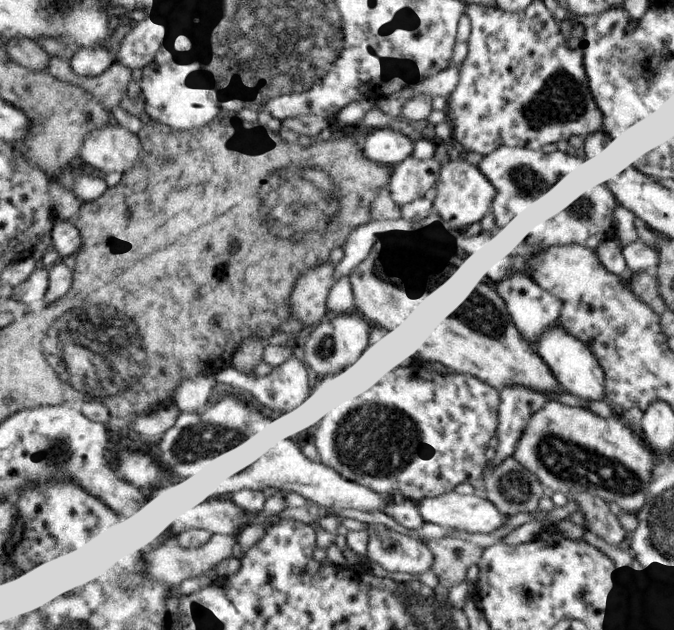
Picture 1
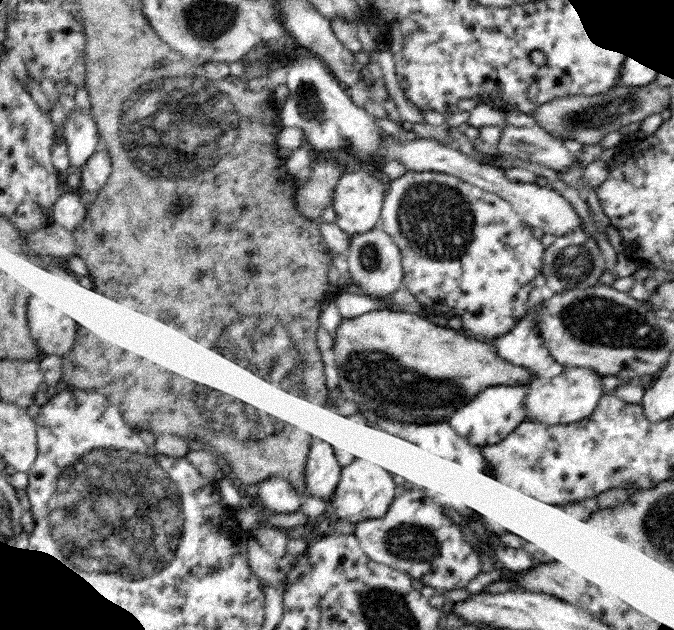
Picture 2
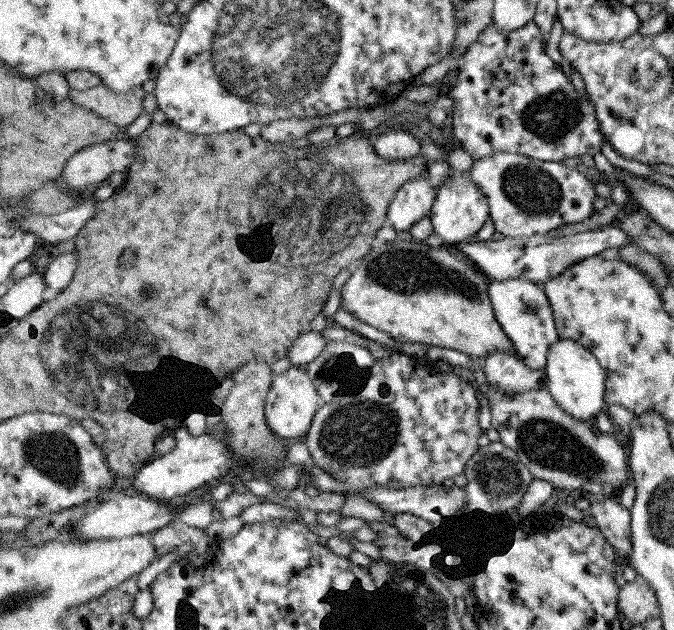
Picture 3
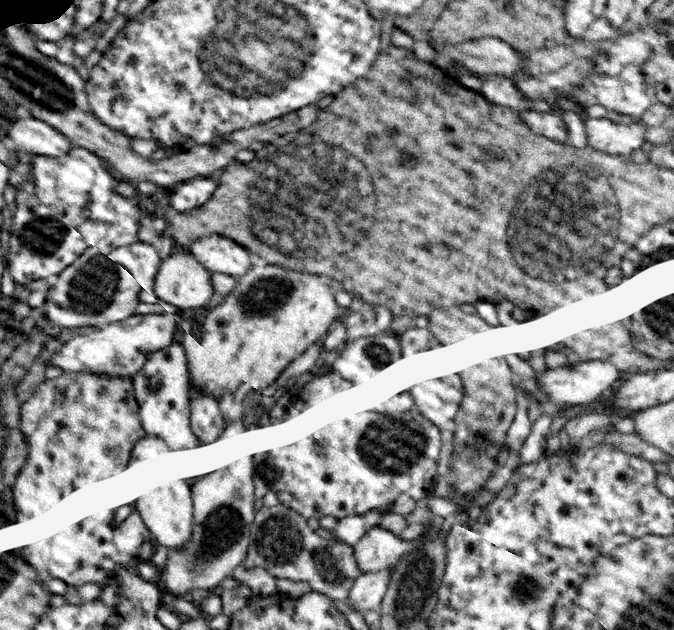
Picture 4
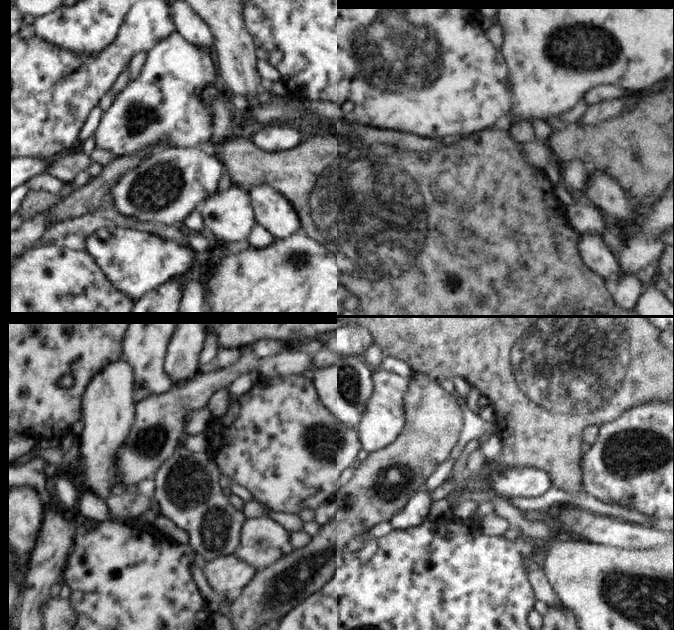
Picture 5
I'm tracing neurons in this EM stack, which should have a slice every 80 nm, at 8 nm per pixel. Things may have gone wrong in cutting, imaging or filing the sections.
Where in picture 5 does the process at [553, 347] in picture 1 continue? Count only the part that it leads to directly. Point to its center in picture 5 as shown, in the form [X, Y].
[107, 404]

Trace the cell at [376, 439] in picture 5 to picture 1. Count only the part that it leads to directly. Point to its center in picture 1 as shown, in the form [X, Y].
[287, 388]

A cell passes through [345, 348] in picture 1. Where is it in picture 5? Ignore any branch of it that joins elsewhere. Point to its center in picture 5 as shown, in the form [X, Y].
[340, 385]

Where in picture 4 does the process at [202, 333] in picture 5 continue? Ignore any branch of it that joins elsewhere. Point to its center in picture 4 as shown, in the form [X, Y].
[206, 422]

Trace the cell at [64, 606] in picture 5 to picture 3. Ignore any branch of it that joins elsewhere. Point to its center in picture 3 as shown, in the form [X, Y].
[638, 602]

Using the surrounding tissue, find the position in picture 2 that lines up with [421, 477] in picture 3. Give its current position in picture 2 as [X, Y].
[508, 217]

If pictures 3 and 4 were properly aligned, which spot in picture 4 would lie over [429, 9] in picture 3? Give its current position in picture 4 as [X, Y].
[105, 94]

